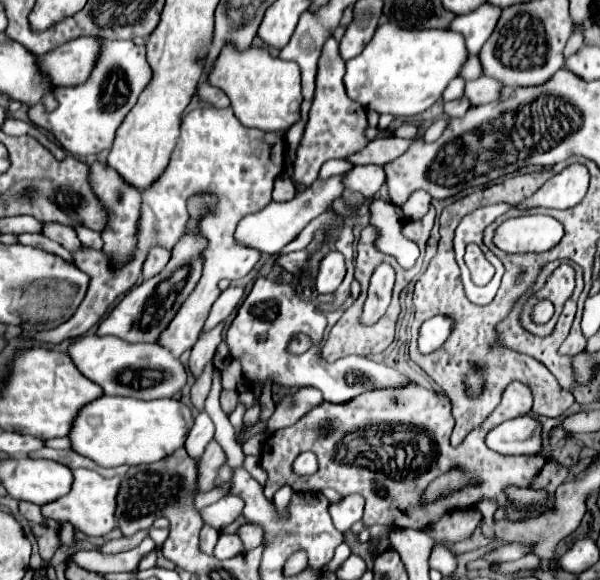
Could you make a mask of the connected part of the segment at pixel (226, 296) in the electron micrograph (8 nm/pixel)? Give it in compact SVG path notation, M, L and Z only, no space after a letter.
M229 287L229 289L225 289L219 295L219 299L213 303L211 313L209 313L209 317L207 317L205 325L203 325L203 331L209 331L209 329L217 327L221 321L225 321L227 315L241 303L241 299L243 299L243 287Z

